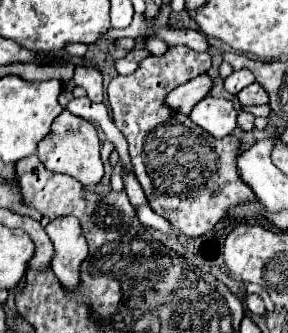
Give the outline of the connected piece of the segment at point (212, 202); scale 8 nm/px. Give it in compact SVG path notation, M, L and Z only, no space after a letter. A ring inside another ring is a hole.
M168 46L168 50L162 56L148 54L144 60L140 60L138 68L128 76L114 76L108 84L108 100L110 110L116 126L128 140L128 150L134 166L134 174L152 206L152 210L166 220L184 236L204 236L208 230L212 230L232 206L242 202L256 202L256 194L248 184L242 182L238 172L238 156L240 156L240 140L228 135L222 140L210 138L208 132L204 132L198 124L194 124L188 116L174 112L166 106L164 98L178 86L194 76L200 76L208 72L210 68L210 54L208 52L194 52L188 46Z

